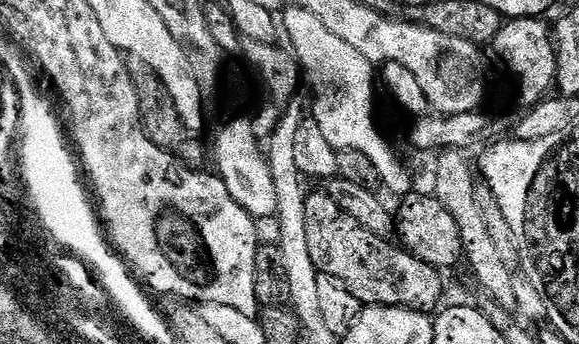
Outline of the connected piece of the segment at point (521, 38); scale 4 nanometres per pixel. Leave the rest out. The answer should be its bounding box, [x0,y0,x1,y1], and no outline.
[491,17,557,107]

